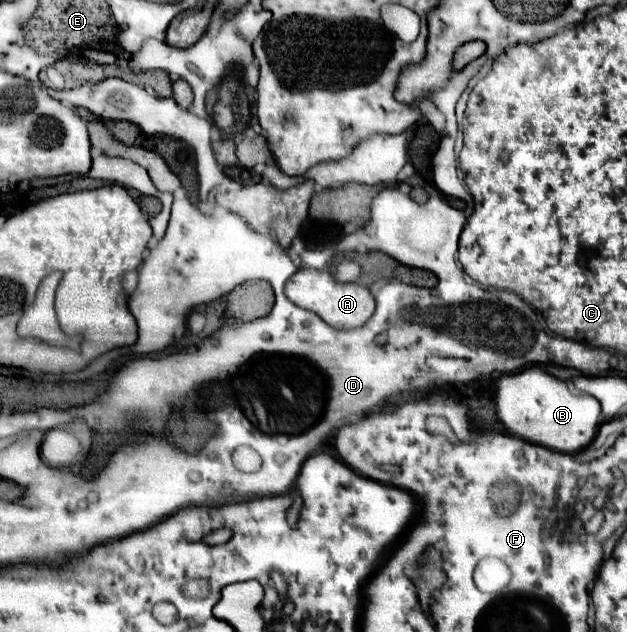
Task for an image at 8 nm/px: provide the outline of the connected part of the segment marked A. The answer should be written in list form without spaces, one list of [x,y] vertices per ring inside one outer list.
[[[310,267],[298,269],[288,279],[286,295],[292,303],[300,305],[302,309],[314,311],[330,327],[336,327],[336,329],[360,327],[370,319],[370,315],[374,311],[374,297],[370,295],[368,287],[358,285],[358,283],[340,283],[334,279],[334,275],[330,271],[320,271],[320,269],[310,269]]]

